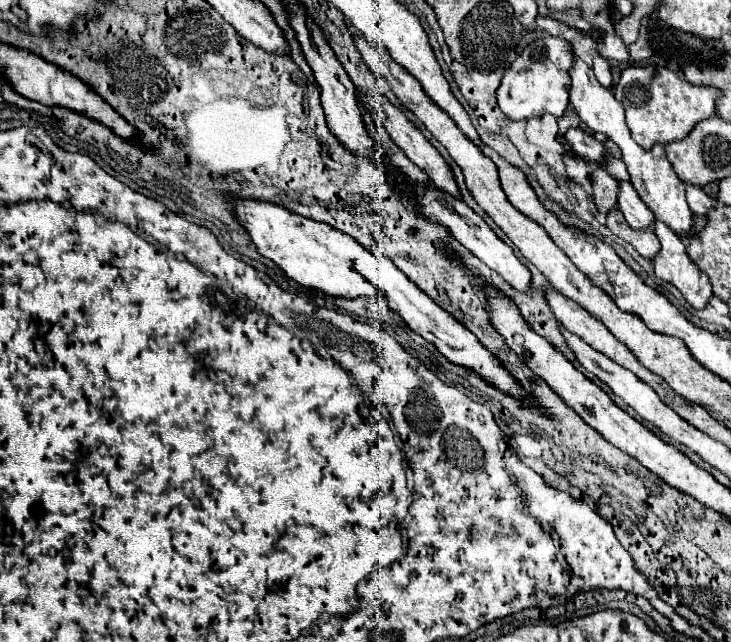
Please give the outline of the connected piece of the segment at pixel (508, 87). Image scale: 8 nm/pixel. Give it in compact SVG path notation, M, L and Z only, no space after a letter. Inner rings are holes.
M539 38L535 42L531 42L523 52L521 58L517 58L503 74L501 86L497 88L497 106L501 108L501 112L511 118L511 120L529 120L541 114L553 114L555 118L561 118L565 114L565 108L569 104L569 68L573 64L573 52L569 48L569 44L563 38Z

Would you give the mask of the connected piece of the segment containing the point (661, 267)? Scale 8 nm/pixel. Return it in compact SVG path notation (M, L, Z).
M657 220L655 236L661 242L661 250L653 260L655 276L673 284L693 308L703 310L713 296L707 276L687 258L683 242L667 224Z

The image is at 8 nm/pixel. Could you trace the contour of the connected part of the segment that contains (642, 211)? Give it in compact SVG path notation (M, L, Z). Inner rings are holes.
M619 182L619 200L617 206L623 212L627 224L635 230L647 230L655 222L655 214L643 204L643 200L637 196L635 188L629 182Z

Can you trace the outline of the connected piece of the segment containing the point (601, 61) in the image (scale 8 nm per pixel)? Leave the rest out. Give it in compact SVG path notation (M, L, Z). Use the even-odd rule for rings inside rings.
M597 56L595 62L593 62L593 68L595 68L595 76L597 80L601 82L601 86L609 88L611 86L611 70L609 70L609 62L603 58L603 56Z

